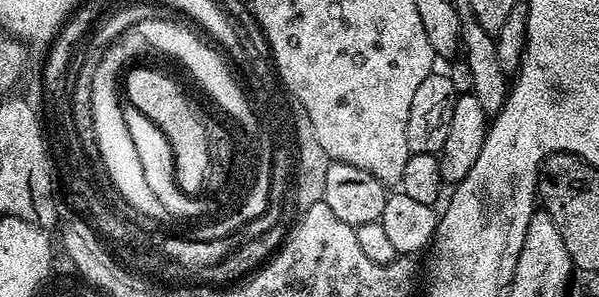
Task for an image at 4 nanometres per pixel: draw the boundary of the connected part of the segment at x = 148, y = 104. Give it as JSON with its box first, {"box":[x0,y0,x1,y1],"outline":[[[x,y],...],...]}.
{"box":[124,72,208,193],"outline":[[[125,72],[124,81],[129,83],[132,95],[130,99],[168,137],[168,145],[172,145],[172,157],[176,165],[176,181],[180,190],[189,193],[198,193],[202,186],[207,186],[208,181],[204,172],[208,169],[208,157],[204,153],[204,137],[202,126],[194,119],[192,108],[186,107],[186,99],[178,96],[178,91],[172,90],[172,84],[164,82],[162,75],[152,73],[139,73],[132,75]]]}

